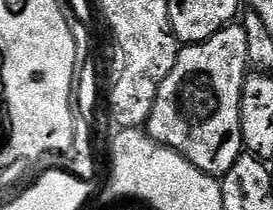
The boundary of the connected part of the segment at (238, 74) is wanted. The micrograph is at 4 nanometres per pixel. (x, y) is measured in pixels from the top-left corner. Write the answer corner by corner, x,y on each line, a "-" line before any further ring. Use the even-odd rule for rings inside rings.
231,23
222,29
216,35
212,35
207,41
201,41
195,45
188,45
179,48
178,62
170,73
167,73
158,89
158,98
154,100
154,107
150,113
148,122
148,132
154,140
166,145
169,149
175,149
178,153
189,159
198,169
210,174
211,177
223,178
228,171
232,171
232,163
236,163
236,159
241,157
244,152
244,144
242,140
242,92
246,87
248,78
248,70
251,68
250,51
248,49
248,35
241,24

